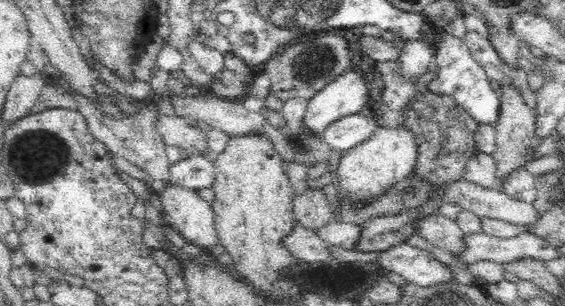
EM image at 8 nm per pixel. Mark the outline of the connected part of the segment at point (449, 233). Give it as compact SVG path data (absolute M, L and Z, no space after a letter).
M437 213L419 217L415 234L455 256L464 249L464 232L457 221Z

